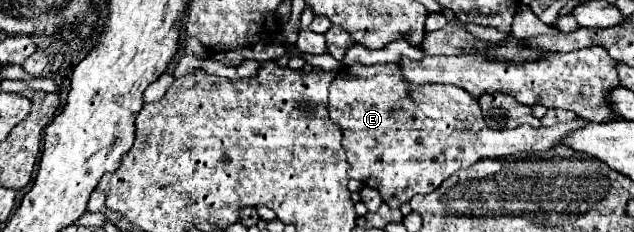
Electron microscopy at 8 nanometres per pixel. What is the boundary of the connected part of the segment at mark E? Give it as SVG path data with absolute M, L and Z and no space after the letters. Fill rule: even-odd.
M397 64L343 66L329 90L329 116L343 128L343 148L347 152L347 162L351 164L349 176L379 190L383 202L391 208L399 208L415 194L433 192L443 180L447 180L447 176L461 168L469 168L481 158L501 158L523 150L551 150L561 144L569 132L575 132L581 124L585 124L581 118L575 118L573 122L555 124L551 128L533 128L525 124L513 130L493 130L485 124L479 114L479 104L473 96L469 96L469 92L449 84L409 84L401 76L401 68L397 68Z

